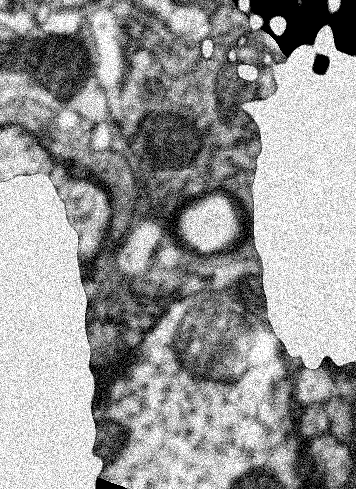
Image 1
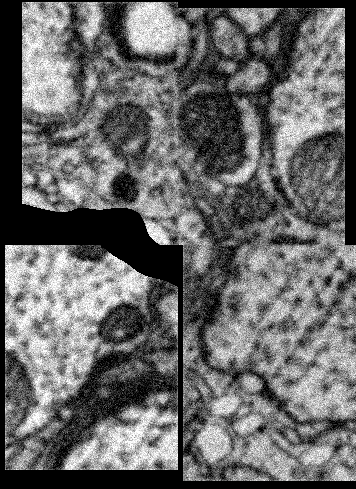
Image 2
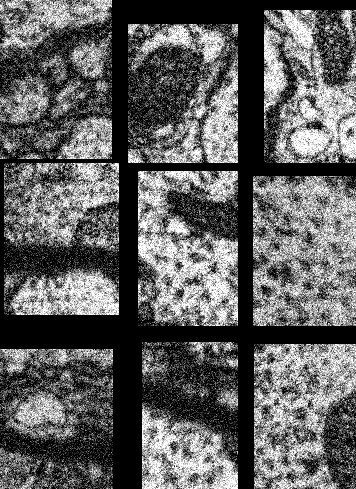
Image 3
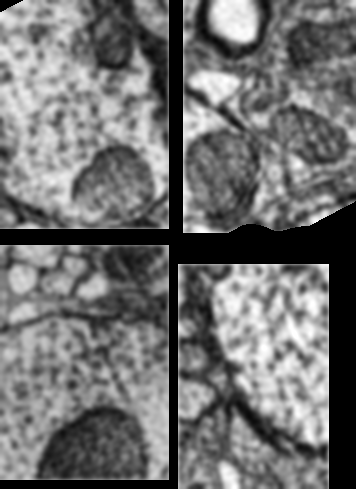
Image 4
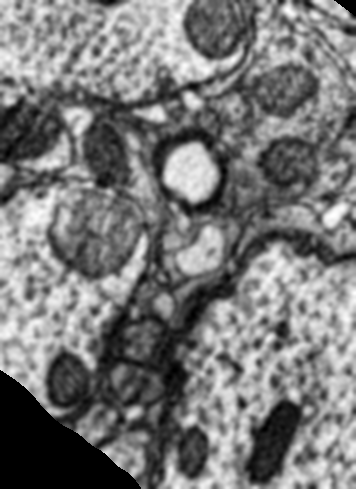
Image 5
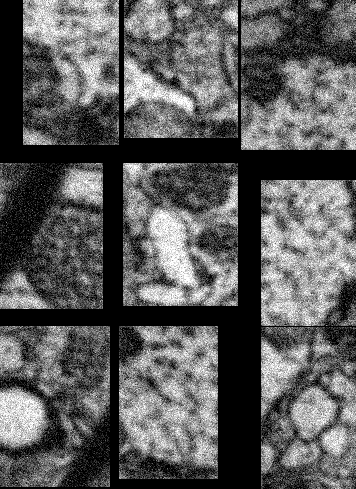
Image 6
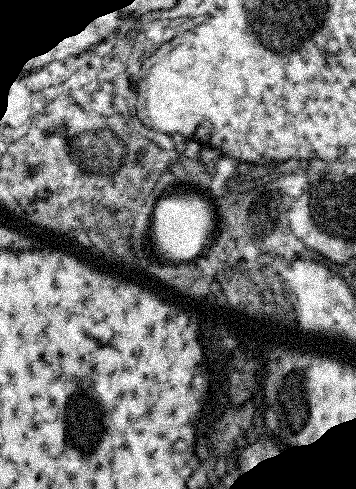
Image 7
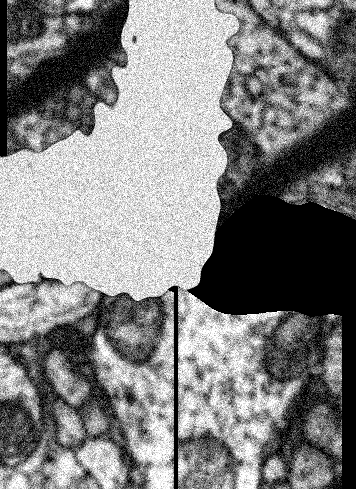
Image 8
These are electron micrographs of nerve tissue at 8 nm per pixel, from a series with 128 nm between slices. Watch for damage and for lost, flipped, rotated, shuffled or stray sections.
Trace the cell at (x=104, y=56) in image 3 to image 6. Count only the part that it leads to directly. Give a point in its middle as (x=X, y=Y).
(x=314, y=408)

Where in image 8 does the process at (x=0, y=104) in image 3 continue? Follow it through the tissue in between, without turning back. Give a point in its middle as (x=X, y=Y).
(x=71, y=388)

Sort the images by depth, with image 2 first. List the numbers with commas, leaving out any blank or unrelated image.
2, 7, 3, 5, 1, 8, 4, 6

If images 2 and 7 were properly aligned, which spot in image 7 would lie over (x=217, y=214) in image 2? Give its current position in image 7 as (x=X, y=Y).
(x=283, y=170)

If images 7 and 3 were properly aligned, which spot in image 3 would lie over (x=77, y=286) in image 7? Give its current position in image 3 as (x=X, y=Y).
(x=333, y=300)

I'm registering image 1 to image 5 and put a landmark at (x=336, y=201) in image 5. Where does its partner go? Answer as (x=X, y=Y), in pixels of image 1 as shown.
(x=116, y=120)

